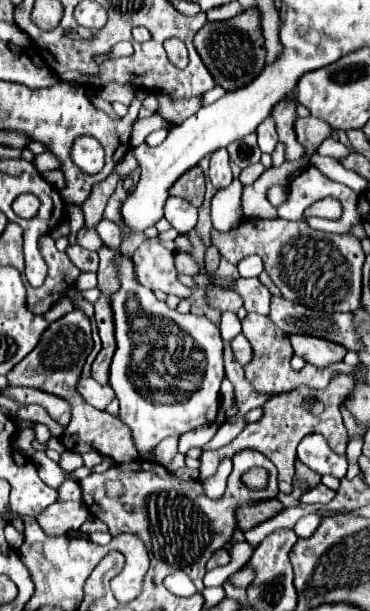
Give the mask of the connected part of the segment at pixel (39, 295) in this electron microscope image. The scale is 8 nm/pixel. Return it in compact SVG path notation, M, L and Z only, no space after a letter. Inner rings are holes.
M55 248L55 252L51 250L49 266L51 266L49 276L43 286L31 288L27 284L27 280L23 280L25 288L27 288L27 306L35 314L45 314L61 296L65 296L75 286L75 280L81 274L79 268L75 268L71 264L67 254L59 252L57 248Z

